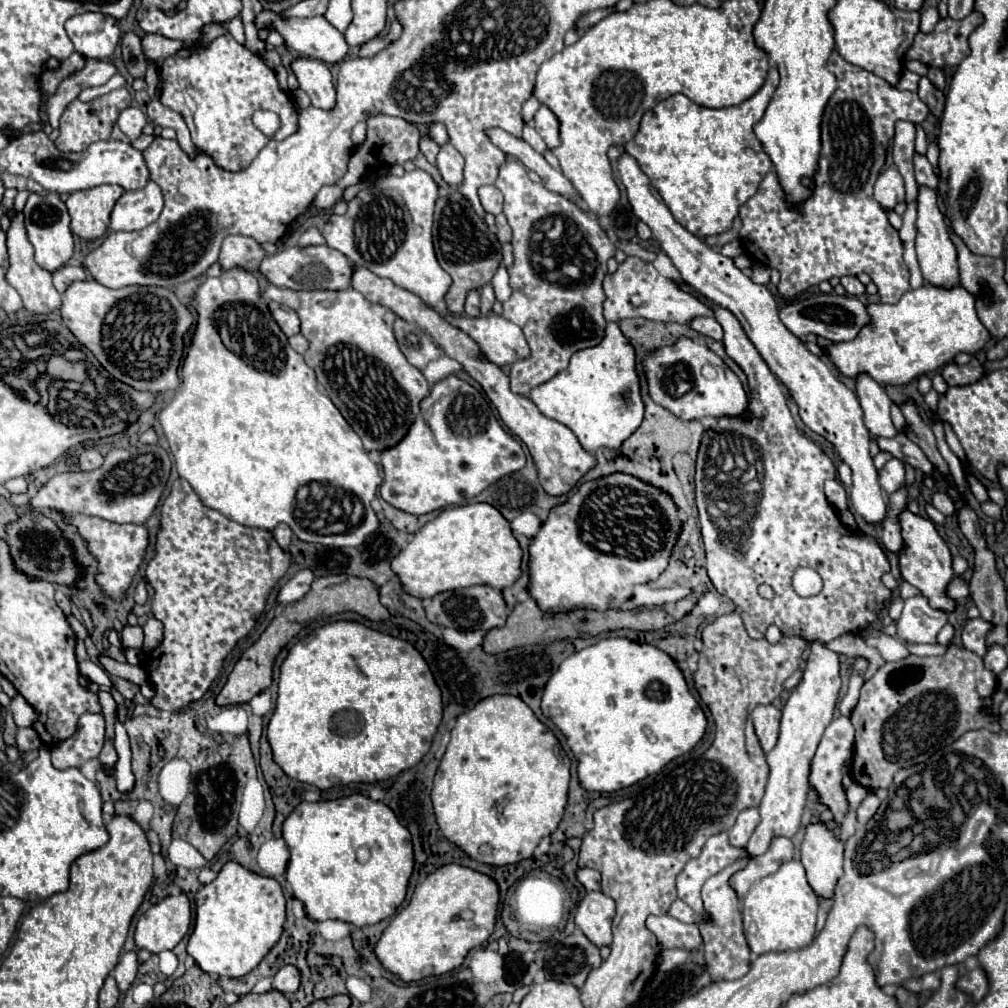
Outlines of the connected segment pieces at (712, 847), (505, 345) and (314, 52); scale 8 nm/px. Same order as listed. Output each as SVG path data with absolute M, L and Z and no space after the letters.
M728 832L714 834L708 838L704 844L702 852L698 858L690 860L684 870L676 876L676 888L678 888L678 898L684 900L704 922L708 922L708 912L704 910L700 890L702 884L724 870L728 864L746 858L748 852L744 848L734 848L728 844Z
M434 308L444 320L448 320L452 326L468 334L480 348L480 354L496 364L514 364L520 358L526 358L530 354L530 348L526 344L524 332L514 322L508 322L502 316L486 314L486 316L452 316L448 312L442 312Z
M264 10L256 18L256 26L262 28L268 24L272 24L284 36L288 48L300 52L306 58L334 64L340 62L348 52L344 34L338 32L324 16L280 20L274 12Z

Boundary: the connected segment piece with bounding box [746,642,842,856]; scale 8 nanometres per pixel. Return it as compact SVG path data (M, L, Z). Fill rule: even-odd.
M822 642L810 644L810 656L804 668L802 682L794 688L792 696L782 708L782 724L780 724L780 736L776 746L766 754L766 762L770 766L770 778L766 784L764 798L760 802L760 824L756 826L746 850L750 856L760 856L768 850L772 838L786 836L792 838L800 830L800 818L804 812L806 796L810 790L808 782L808 770L812 762L812 754L816 754L816 746L820 744L820 738L826 730L826 726L832 722L834 706L838 700L840 690L840 662L838 654L828 650Z

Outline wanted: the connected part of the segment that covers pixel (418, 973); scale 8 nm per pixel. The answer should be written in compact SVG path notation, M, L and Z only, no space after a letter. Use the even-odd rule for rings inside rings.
M446 864L416 886L408 906L402 908L382 932L374 954L382 966L402 982L446 974L458 968L466 954L494 932L496 910L498 886L490 876L458 864Z

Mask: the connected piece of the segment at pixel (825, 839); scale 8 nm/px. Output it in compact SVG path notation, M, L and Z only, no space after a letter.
M810 824L806 828L806 836L804 836L804 842L800 848L800 860L806 868L808 882L816 894L820 894L820 896L834 894L834 886L836 886L838 878L842 876L842 856L844 856L844 846L838 840L838 826L828 828L824 824Z

